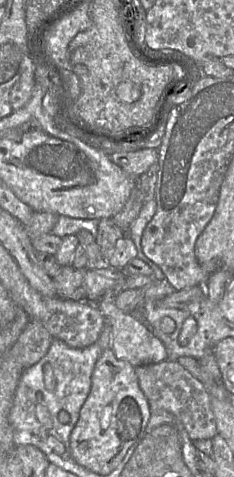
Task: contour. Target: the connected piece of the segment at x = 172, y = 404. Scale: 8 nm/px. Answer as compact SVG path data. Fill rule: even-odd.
M163 360L158 363L135 367L139 387L144 393L151 410L165 411L175 416L186 429L190 439L212 439L217 433L214 414L210 405L210 395L197 378L176 360Z

